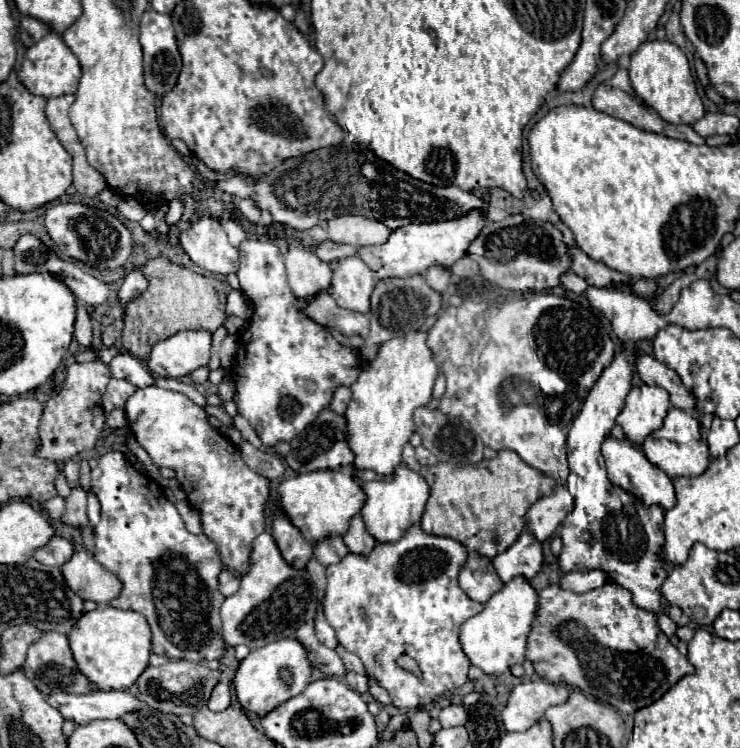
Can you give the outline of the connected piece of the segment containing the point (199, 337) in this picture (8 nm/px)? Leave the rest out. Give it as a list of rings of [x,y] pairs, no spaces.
[[[177,332],[171,338],[153,346],[149,370],[161,378],[183,378],[209,362],[211,332]]]

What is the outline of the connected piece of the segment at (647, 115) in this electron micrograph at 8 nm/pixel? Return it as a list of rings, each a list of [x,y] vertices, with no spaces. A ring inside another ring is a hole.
[[[619,68],[619,72],[611,78],[609,84],[611,84],[611,86],[609,86],[609,92],[595,92],[595,94],[593,94],[593,108],[595,108],[595,110],[605,112],[605,114],[609,114],[609,116],[613,116],[613,118],[625,120],[625,122],[629,122],[629,124],[633,124],[633,126],[637,126],[637,128],[641,128],[641,130],[647,130],[647,132],[663,134],[663,136],[677,138],[677,140],[687,140],[687,142],[697,144],[697,146],[705,144],[705,138],[701,138],[691,126],[685,126],[685,124],[675,126],[675,124],[663,122],[653,108],[645,106],[645,104],[635,96],[635,92],[633,92],[633,88],[631,88],[631,82],[629,82],[629,74],[627,74],[625,68]]]

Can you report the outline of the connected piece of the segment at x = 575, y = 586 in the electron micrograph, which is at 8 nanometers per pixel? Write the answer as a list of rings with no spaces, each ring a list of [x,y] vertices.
[[[589,570],[589,572],[567,572],[561,576],[559,586],[577,594],[585,594],[589,590],[601,588],[607,582],[607,576],[601,570]]]

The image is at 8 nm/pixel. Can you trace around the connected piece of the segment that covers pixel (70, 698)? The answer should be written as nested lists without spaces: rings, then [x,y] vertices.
[[[93,690],[89,694],[51,692],[47,702],[57,708],[65,720],[73,720],[79,726],[99,718],[121,718],[141,708],[139,700],[127,690]]]

